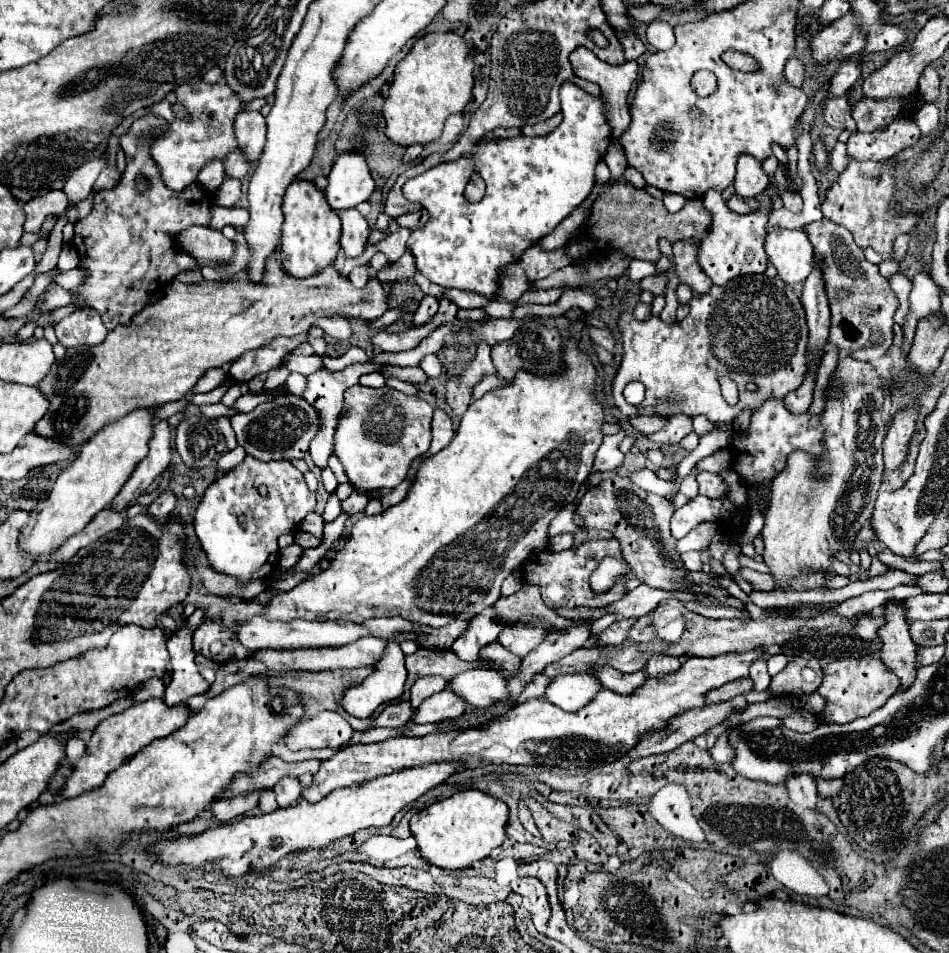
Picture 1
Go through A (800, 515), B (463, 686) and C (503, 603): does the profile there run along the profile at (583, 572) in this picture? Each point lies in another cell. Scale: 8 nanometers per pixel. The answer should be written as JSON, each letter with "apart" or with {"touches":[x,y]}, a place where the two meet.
{"A":"apart","B":"apart","C":{"touches":[540,592]}}

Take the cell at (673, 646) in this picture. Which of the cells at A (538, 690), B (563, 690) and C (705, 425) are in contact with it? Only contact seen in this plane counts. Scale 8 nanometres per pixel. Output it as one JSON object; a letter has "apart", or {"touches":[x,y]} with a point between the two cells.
{"A":{"touches":[545,675]},"B":{"touches":[572,673]},"C":"apart"}

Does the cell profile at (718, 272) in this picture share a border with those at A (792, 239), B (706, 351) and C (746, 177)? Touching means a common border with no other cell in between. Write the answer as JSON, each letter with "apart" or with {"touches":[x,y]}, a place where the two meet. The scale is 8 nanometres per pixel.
{"A":{"touches":[764,248]},"B":{"touches":[737,277]},"C":{"touches":[765,187]}}

